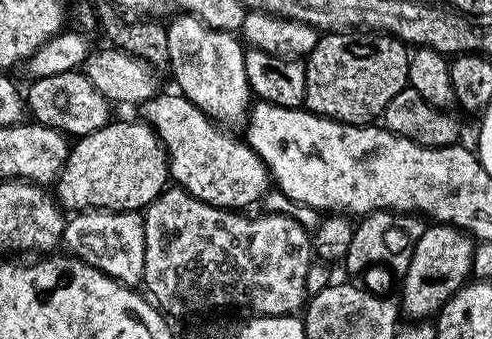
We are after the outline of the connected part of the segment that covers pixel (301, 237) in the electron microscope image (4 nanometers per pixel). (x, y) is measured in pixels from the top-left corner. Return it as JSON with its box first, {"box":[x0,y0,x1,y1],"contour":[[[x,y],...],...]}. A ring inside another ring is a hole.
{"box":[143,188,315,319],"contour":[[[166,188],[162,190],[161,195],[151,205],[145,207],[143,211],[143,217],[145,219],[143,286],[147,291],[148,297],[170,319],[185,318],[188,314],[205,314],[208,310],[225,310],[228,306],[234,306],[237,310],[249,310],[245,312],[253,316],[265,315],[267,317],[279,317],[281,314],[296,315],[306,305],[307,295],[305,289],[307,288],[307,272],[309,271],[309,265],[315,261],[310,231],[306,227],[300,226],[295,219],[288,218],[285,214],[261,212],[258,218],[248,218],[245,214],[248,213],[238,212],[236,209],[226,208],[224,206],[212,206],[195,196],[191,196],[187,191],[180,188]]]}

